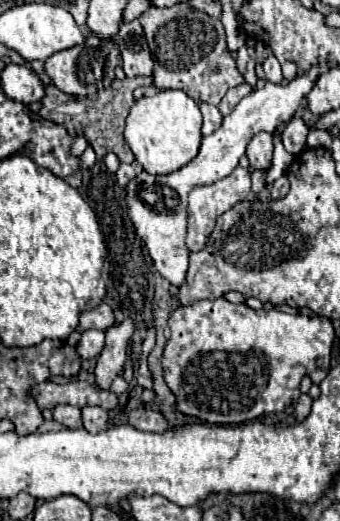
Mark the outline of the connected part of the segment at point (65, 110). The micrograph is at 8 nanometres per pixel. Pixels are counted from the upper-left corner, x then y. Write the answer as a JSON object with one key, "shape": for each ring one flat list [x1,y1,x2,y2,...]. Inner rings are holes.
{"shape":[[132,78,132,80,116,80,106,92,98,94,96,98,76,98,76,96,68,96,60,90,56,90,54,86,46,86,46,96,42,100,42,110,40,116,46,120,52,120,56,124,64,124,66,130,76,136,76,134,84,134,86,140,94,146,98,160,102,160,108,152,118,154,120,162,134,162,134,154,130,150,130,146,126,144,122,132,124,132,124,120,130,112,130,108,134,106,134,88,138,86,152,86,152,78],[118,122,118,134,114,134]]}

